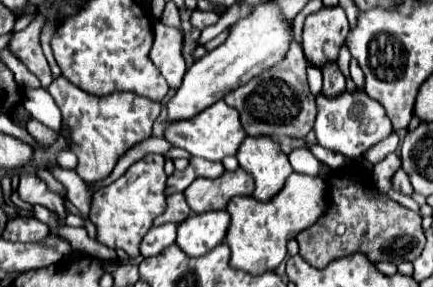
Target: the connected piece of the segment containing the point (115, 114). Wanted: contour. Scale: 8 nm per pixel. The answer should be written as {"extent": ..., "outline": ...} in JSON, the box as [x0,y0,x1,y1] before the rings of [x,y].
{"extent":[48,76,160,182],"outline":[[[58,76],[50,86],[48,86],[50,96],[54,98],[56,106],[62,112],[62,126],[68,130],[68,148],[76,154],[78,158],[78,166],[76,172],[82,180],[86,182],[94,182],[94,180],[102,180],[106,178],[112,168],[116,166],[118,158],[130,150],[134,144],[142,142],[144,138],[148,138],[152,134],[152,124],[160,114],[160,102],[152,102],[150,98],[140,98],[138,94],[110,94],[104,98],[98,96],[90,96],[84,90],[80,90],[78,86],[74,86],[72,82],[68,82],[64,76]]]}

